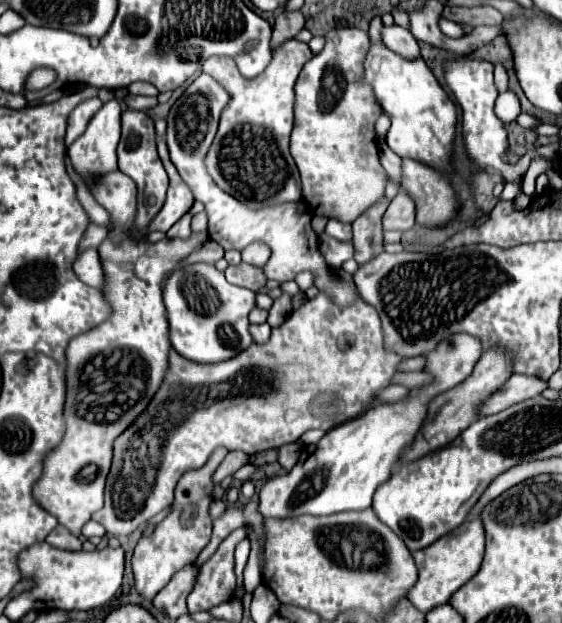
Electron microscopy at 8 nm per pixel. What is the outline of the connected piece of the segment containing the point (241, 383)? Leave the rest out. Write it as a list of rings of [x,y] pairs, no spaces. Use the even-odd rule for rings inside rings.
[[[319,291],[319,295],[315,299],[305,301],[299,309],[295,309],[283,325],[275,327],[271,331],[271,337],[267,343],[253,343],[249,349],[245,349],[243,353],[239,353],[235,359],[223,361],[223,363],[213,363],[213,365],[199,365],[199,363],[191,363],[187,359],[183,359],[179,353],[175,353],[171,349],[171,371],[167,371],[167,379],[163,381],[163,387],[159,389],[159,395],[155,395],[155,399],[151,401],[151,407],[147,407],[147,413],[143,413],[133,427],[129,427],[119,441],[115,441],[115,455],[113,455],[113,465],[111,465],[111,475],[107,477],[107,491],[105,491],[105,507],[101,511],[97,511],[93,515],[93,519],[97,523],[101,523],[107,531],[107,535],[113,537],[127,537],[131,535],[139,525],[147,523],[151,517],[155,517],[157,513],[161,513],[167,505],[173,503],[173,493],[177,487],[177,481],[183,477],[183,473],[191,471],[191,469],[201,469],[211,453],[217,447],[227,447],[229,451],[243,451],[247,455],[255,455],[259,451],[267,451],[267,449],[275,449],[287,443],[295,443],[305,431],[309,429],[321,429],[321,431],[329,431],[349,419],[355,419],[357,415],[363,413],[363,407],[373,405],[375,401],[379,401],[379,391],[393,385],[393,377],[399,373],[399,363],[403,361],[403,357],[399,357],[397,353],[389,351],[385,347],[385,335],[381,329],[381,321],[377,311],[367,305],[361,297],[357,297],[351,305],[337,305],[331,295],[327,295],[325,291]]]

